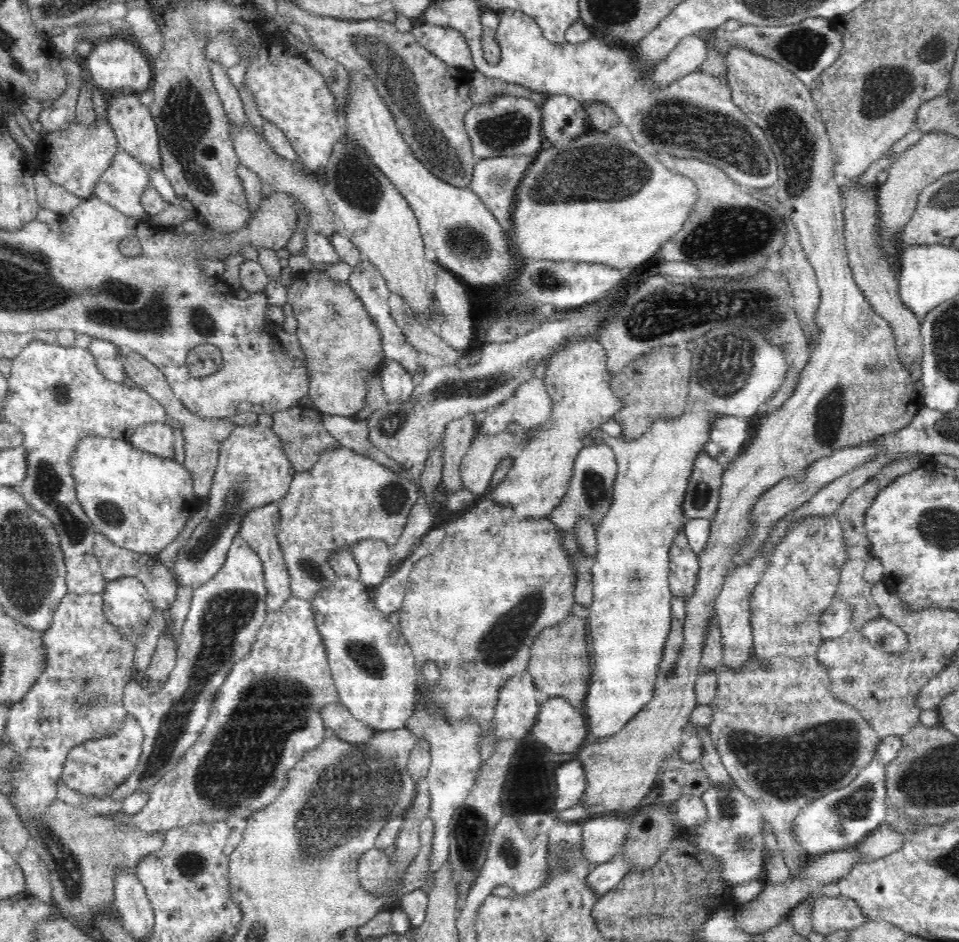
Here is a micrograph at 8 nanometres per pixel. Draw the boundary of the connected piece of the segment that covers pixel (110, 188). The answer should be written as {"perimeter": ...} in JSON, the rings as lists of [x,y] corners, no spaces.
{"perimeter":[[[119,149],[118,154],[114,156],[114,160],[110,164],[110,168],[99,179],[93,196],[102,200],[102,202],[112,205],[112,207],[122,212],[125,216],[130,216],[135,220],[147,218],[148,213],[141,203],[146,188],[150,188],[151,185],[147,170],[148,168],[138,163],[138,160]]]}

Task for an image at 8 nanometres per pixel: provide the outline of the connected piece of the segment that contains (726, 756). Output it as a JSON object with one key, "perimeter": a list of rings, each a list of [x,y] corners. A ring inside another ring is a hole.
{"perimeter":[[[778,655],[768,664],[763,664],[754,657],[740,670],[722,665],[717,672],[716,696],[710,705],[713,718],[705,730],[710,735],[728,775],[734,779],[734,784],[760,807],[764,820],[777,838],[778,847],[791,876],[800,876],[806,854],[793,836],[794,819],[813,800],[852,783],[872,762],[880,738],[854,706],[840,702],[830,692],[828,670],[818,661],[817,655],[804,655],[802,658]],[[824,732],[834,736],[786,736]]]}

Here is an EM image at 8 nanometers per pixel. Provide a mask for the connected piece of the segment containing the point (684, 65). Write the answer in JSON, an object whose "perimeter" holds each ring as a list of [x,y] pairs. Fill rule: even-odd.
{"perimeter":[[[694,34],[684,36],[678,46],[668,54],[666,60],[657,64],[651,74],[653,86],[666,86],[682,76],[698,70],[706,60],[707,46],[700,36]]]}

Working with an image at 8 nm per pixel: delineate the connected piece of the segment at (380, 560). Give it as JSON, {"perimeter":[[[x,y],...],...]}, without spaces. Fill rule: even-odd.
{"perimeter":[[[364,539],[350,546],[350,551],[359,566],[359,579],[369,588],[380,586],[390,570],[393,554],[387,542]]]}

